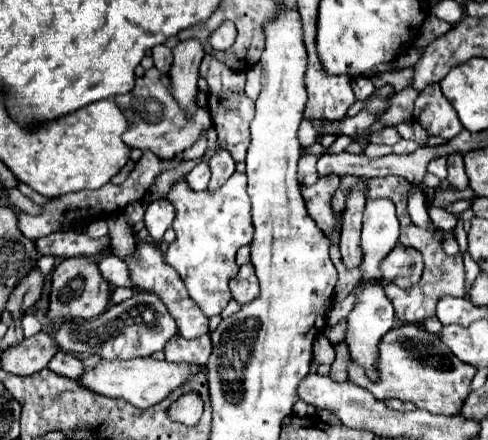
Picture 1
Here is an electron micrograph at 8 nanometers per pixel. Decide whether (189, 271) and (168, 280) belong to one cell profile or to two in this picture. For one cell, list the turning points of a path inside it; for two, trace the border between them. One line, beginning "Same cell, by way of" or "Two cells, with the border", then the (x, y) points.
Two cells, with the border (164, 250), (164, 262), (176, 270), (184, 281), (190, 298), (196, 302), (200, 310), (209, 318)

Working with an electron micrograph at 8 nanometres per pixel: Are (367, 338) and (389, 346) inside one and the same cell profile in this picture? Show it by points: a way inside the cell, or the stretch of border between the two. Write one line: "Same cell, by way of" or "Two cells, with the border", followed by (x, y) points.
Two cells, with the border (375, 371), (378, 357), (377, 347), (380, 340), (397, 323)

